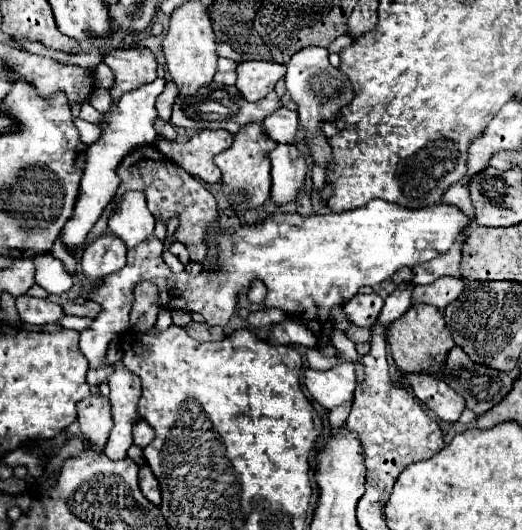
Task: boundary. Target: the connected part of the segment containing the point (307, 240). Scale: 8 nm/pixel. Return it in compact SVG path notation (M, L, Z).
M373 199L367 205L343 213L325 213L325 215L299 215L299 213L271 213L267 219L255 223L255 225L241 225L237 229L223 229L221 235L215 241L217 247L217 263L223 265L219 271L225 271L225 279L221 281L207 281L207 279L193 279L189 273L179 273L175 275L165 261L161 259L163 253L163 241L151 235L147 241L141 245L129 249L129 259L127 265L117 271L109 273L107 277L97 283L87 299L95 301L101 305L99 317L93 321L89 327L89 333L81 333L81 353L89 359L89 367L105 367L105 353L109 347L109 339L115 339L123 335L125 323L129 323L129 313L133 307L133 289L141 281L151 281L157 287L159 293L159 307L171 309L171 311L187 311L187 313L199 313L205 317L207 325L221 325L225 327L229 317L235 311L237 297L241 293L247 293L251 283L255 279L263 281L267 287L267 297L263 301L263 307L277 307L285 315L295 315L301 317L305 315L305 327L313 331L319 343L329 345L331 343L331 331L333 331L333 319L331 319L331 309L335 305L345 305L363 285L377 285L401 269L401 267L411 267L411 265L421 265L425 261L431 261L439 253L445 253L453 243L459 233L469 227L471 223L467 217L463 217L457 209L451 209L451 205L435 205L435 207L423 207L423 209L403 209L399 205L391 205L383 199Z

